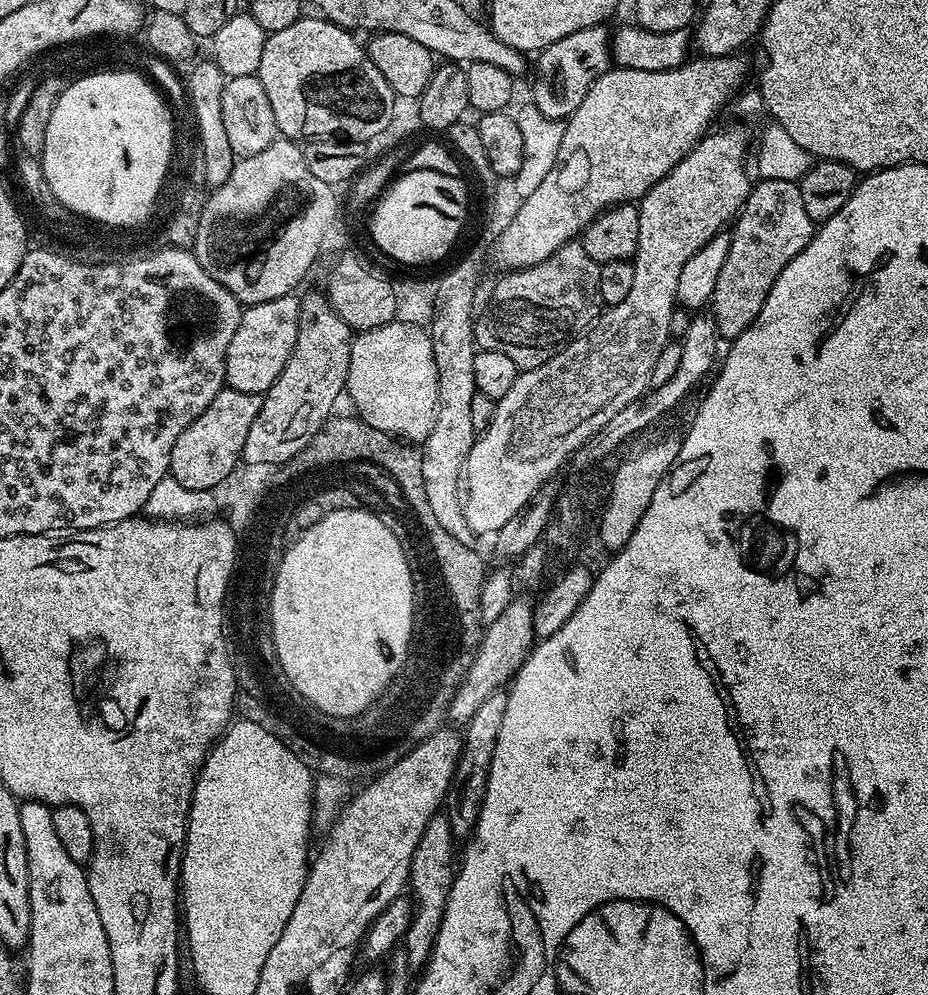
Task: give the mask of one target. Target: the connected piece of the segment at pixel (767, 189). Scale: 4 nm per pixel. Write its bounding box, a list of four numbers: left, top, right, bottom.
[710,178,814,338]

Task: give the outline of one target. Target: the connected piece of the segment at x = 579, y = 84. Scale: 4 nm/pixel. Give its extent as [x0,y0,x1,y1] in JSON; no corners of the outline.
[530,24,610,120]

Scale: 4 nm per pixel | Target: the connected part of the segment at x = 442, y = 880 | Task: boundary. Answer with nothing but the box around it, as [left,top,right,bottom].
[402,814,456,972]

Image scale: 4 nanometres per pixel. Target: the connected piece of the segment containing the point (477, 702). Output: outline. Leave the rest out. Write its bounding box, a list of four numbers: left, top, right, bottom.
[447,598,537,725]

